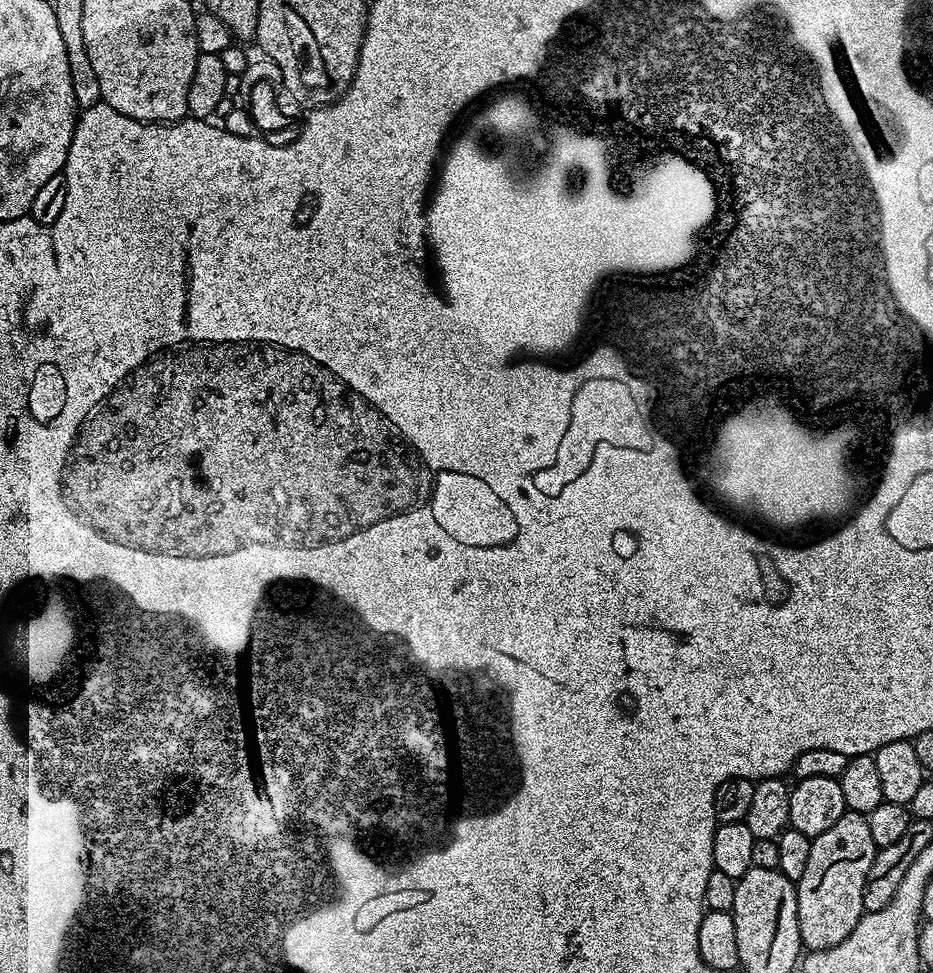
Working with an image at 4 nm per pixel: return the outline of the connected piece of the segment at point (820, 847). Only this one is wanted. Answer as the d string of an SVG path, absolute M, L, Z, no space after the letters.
M844 811L842 818L822 834L812 837L810 859L802 878L795 881L798 898L798 930L805 949L817 952L838 946L864 915L862 894L866 874L877 854L874 837L870 835L867 815Z

